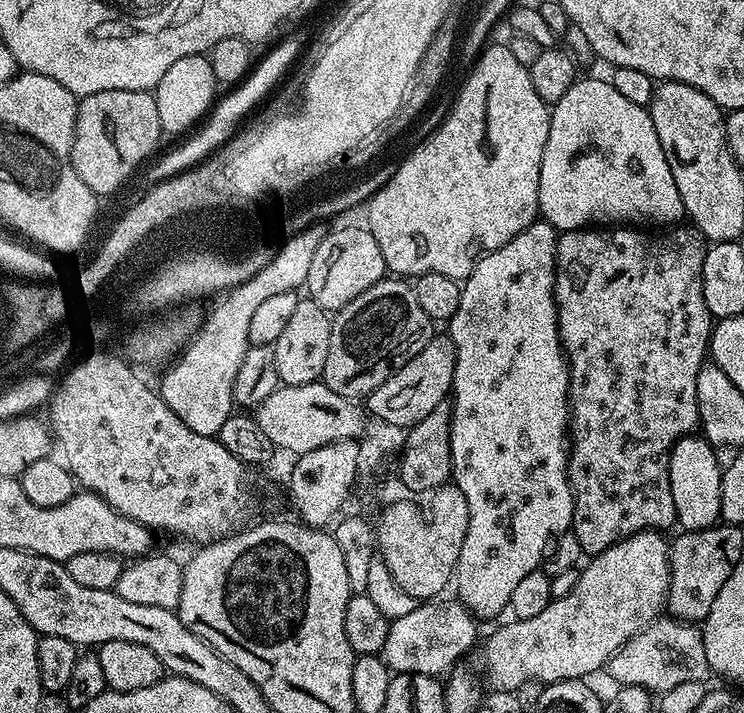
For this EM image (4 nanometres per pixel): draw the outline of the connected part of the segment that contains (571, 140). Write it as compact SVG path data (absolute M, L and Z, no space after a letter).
M577 79L558 103L551 105L546 150L538 178L538 202L539 215L557 233L576 232L589 226L672 226L686 216L682 194L674 186L670 162L662 154L662 142L658 142L647 108L634 106L607 79Z

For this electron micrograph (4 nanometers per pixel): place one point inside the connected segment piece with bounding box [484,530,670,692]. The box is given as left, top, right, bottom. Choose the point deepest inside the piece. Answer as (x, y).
(621, 590)

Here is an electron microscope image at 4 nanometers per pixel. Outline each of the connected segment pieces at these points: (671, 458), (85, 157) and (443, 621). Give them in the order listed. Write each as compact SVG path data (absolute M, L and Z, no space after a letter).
M693 434L684 436L673 446L668 456L668 473L670 474L670 494L674 494L674 510L676 524L685 532L697 532L703 528L711 528L720 520L722 506L722 460L718 457L717 449L704 439L703 435Z
M102 90L77 103L72 165L78 178L82 178L97 197L108 198L124 176L139 169L139 164L159 146L160 139L158 106L152 92Z
M444 599L421 603L410 614L389 623L382 659L393 673L417 672L440 678L457 667L459 656L466 655L475 646L477 617L459 600Z

